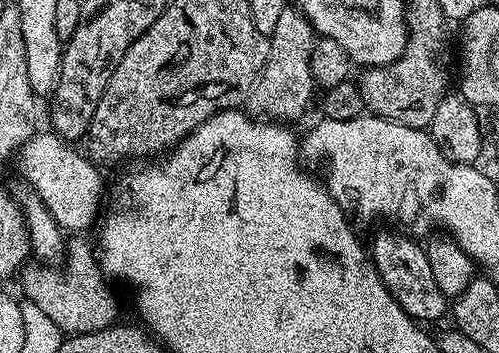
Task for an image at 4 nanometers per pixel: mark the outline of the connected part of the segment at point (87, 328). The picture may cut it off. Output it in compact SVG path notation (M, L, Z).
M75 242L66 247L65 258L67 256L67 267L64 270L54 270L51 264L35 264L39 266L24 265L21 270L21 278L23 274L23 290L26 301L37 304L37 308L41 308L41 312L45 312L45 316L49 316L49 320L53 320L53 324L57 324L57 328L63 331L64 335L88 334L89 332L97 332L103 330L106 326L112 325L116 321L115 318L119 314L119 306L115 303L115 294L107 287L107 282L103 279L104 271L101 269L96 251L87 242Z

